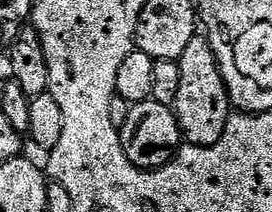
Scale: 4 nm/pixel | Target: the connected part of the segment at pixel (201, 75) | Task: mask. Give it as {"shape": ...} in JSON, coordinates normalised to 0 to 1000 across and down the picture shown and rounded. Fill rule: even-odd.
{"shape":[[[754,160],[706,175],[691,231],[647,283],[658,316],[658,415],[636,486],[640,542],[669,613],[673,660],[702,693],[794,684],[824,646],[824,590],[838,590],[853,538],[846,448],[831,429],[831,387],[816,330],[801,321],[794,250],[743,250]]]}

